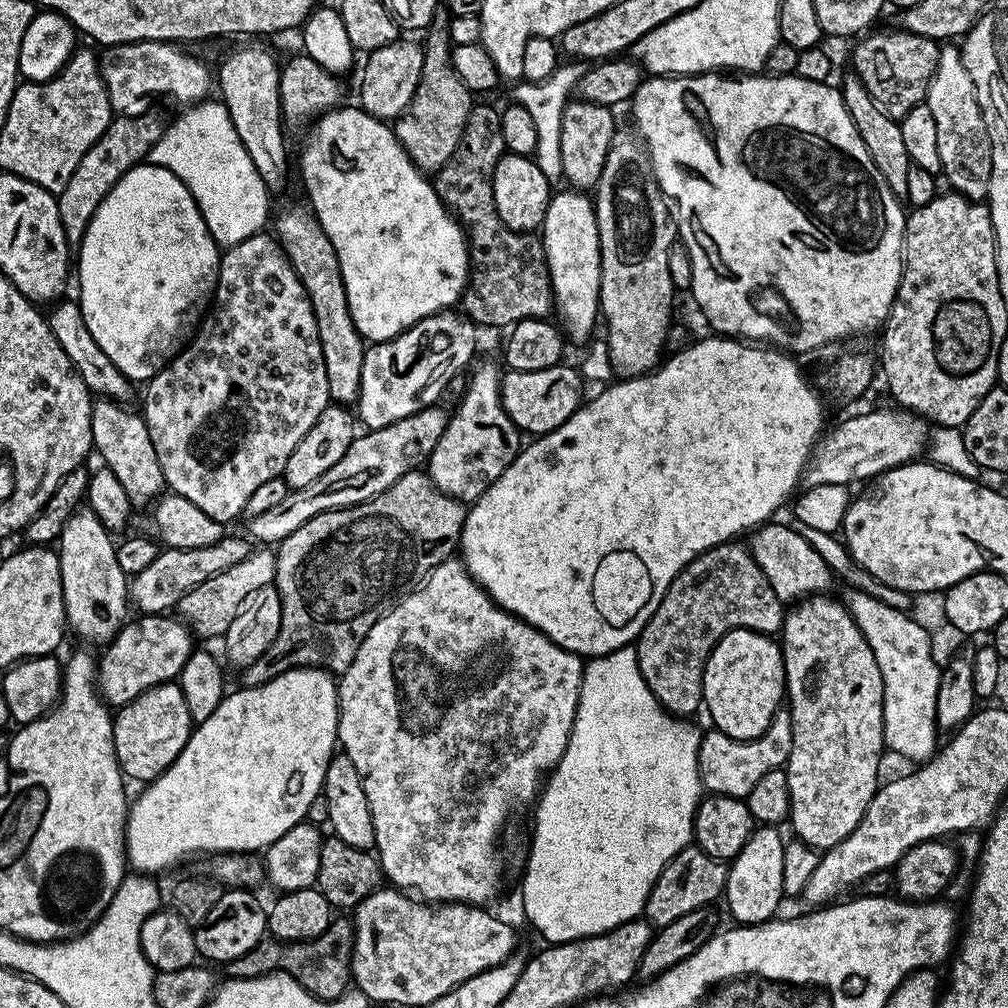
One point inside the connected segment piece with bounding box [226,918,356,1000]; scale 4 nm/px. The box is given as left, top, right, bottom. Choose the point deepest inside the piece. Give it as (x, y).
(323, 967)

